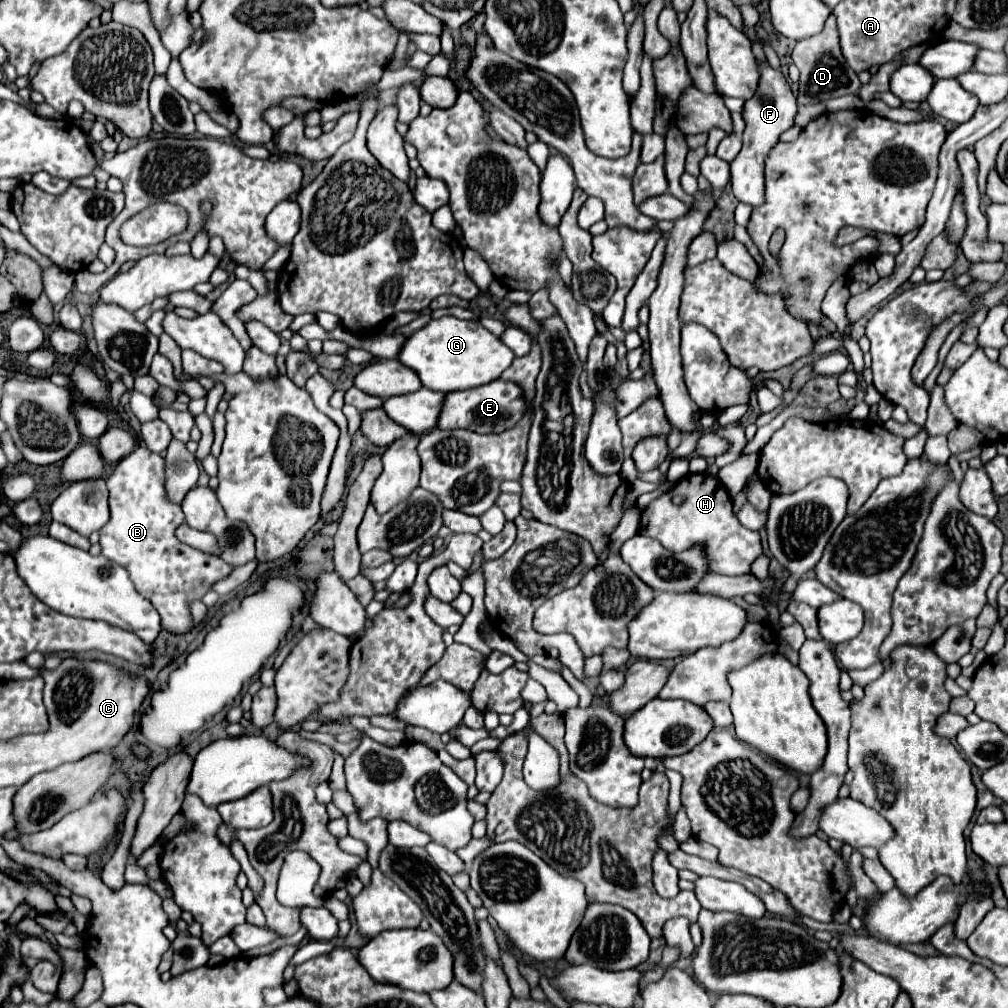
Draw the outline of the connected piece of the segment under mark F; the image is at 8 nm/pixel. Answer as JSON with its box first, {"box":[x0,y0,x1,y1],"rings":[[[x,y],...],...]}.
{"box":[731,61,797,207],"rings":[[[757,61],[757,69],[759,69],[759,75],[761,75],[759,85],[757,85],[757,93],[751,99],[745,101],[743,111],[741,111],[743,119],[747,123],[747,127],[743,131],[743,149],[731,163],[733,193],[739,201],[749,203],[753,207],[759,207],[765,201],[763,163],[765,163],[769,151],[779,141],[779,135],[783,131],[787,131],[789,127],[793,127],[793,119],[795,119],[795,113],[797,113],[795,95],[791,93],[791,87],[789,87],[787,79],[783,77],[783,73],[773,69],[769,65],[769,61]]]}

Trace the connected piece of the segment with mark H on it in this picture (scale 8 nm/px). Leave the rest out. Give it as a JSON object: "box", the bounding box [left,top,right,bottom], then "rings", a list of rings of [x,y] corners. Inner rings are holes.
{"box":[639,473,763,575],"rings":[[[691,473],[675,483],[671,491],[653,499],[641,513],[639,533],[657,539],[669,551],[685,551],[693,545],[701,545],[705,549],[705,557],[709,557],[709,571],[717,575],[751,573],[751,563],[763,555],[759,533],[739,523],[733,513],[733,501],[727,487],[717,475],[709,473]],[[675,495],[685,495],[685,503],[675,505],[671,501]]]}

